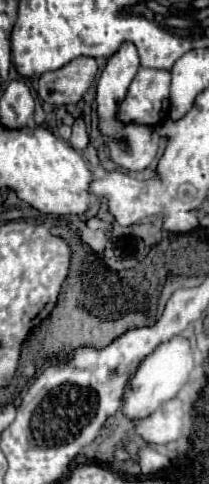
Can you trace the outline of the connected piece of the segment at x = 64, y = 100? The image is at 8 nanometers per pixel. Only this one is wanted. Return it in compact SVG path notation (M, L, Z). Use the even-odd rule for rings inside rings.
M78 57L68 65L48 71L38 79L38 95L48 105L78 103L98 73L96 59Z

